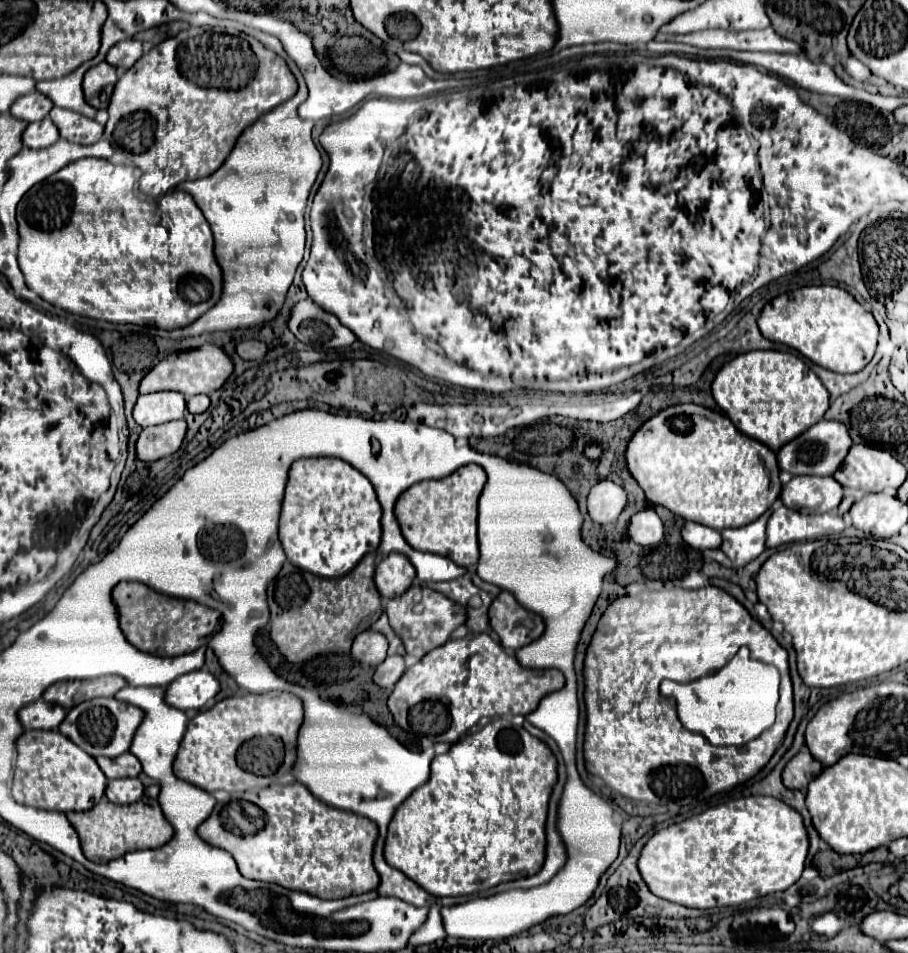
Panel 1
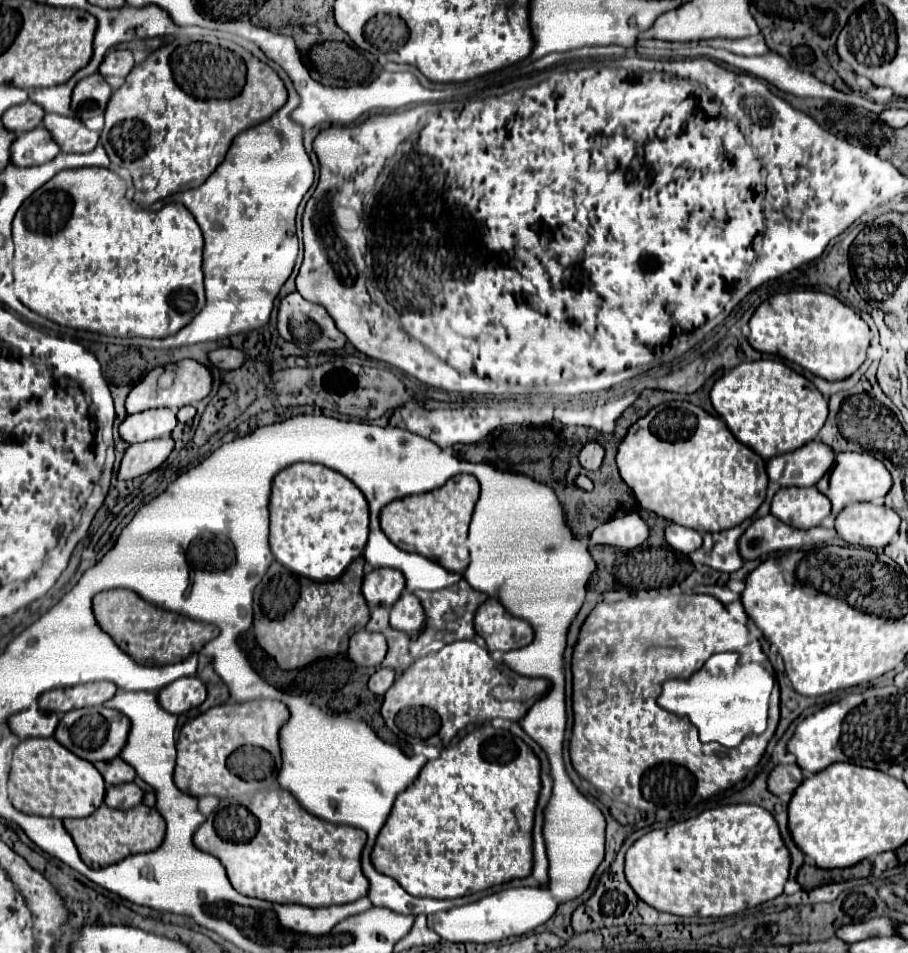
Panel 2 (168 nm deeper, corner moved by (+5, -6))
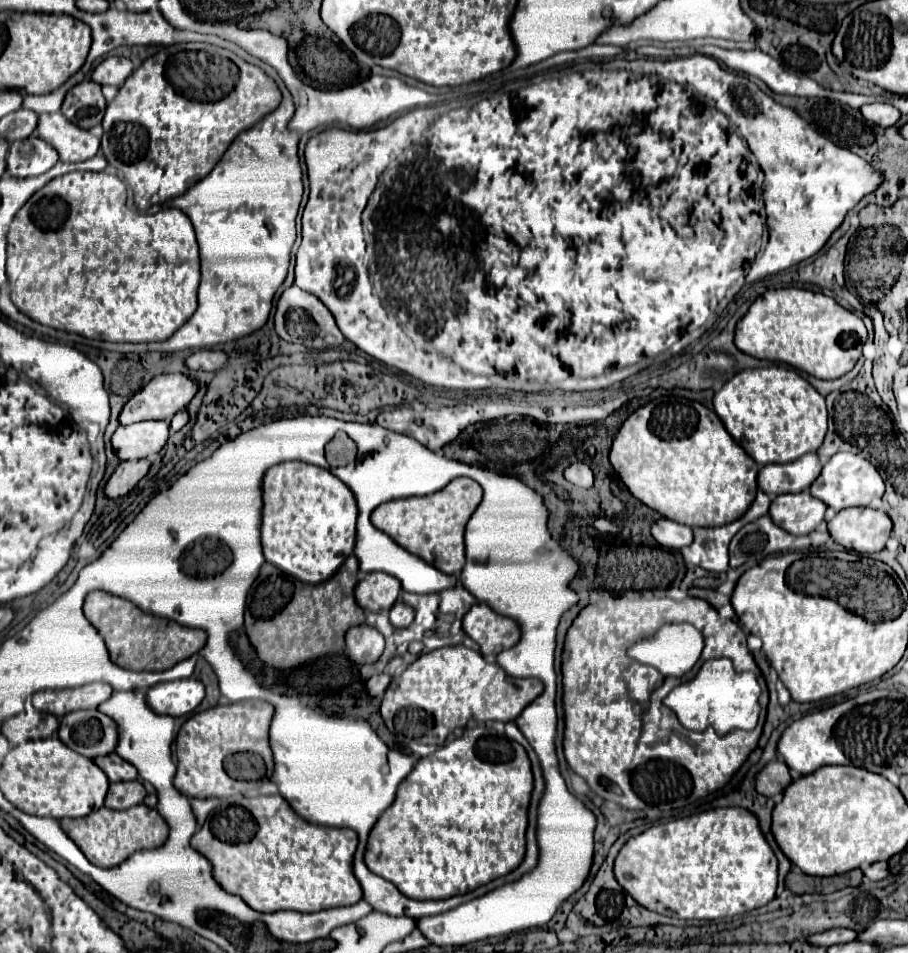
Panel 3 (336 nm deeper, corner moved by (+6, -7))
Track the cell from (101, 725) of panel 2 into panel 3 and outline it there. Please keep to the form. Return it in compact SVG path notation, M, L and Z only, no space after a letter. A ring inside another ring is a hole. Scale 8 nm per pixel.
M79 710L63 716L57 734L73 752L91 760L115 752L119 742L115 720L99 710Z

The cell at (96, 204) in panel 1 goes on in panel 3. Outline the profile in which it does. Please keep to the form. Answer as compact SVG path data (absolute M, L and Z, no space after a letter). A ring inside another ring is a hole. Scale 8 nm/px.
M71 172L63 174L49 184L45 184L27 204L15 214L15 220L9 226L7 234L7 252L5 252L5 274L9 276L9 292L11 300L19 304L21 312L27 312L39 324L47 324L57 330L75 332L95 340L107 342L161 342L173 336L197 310L197 286L200 284L200 256L197 248L197 238L191 220L179 212L177 208L165 208L157 214L141 214L131 212L125 204L125 184L115 174L105 172Z

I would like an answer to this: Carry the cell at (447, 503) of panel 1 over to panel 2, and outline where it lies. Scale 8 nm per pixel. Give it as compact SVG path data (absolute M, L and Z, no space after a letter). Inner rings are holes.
M462 473L454 475L444 487L410 495L404 499L396 499L382 507L380 511L380 527L388 535L388 539L402 547L404 551L412 551L418 555L424 555L436 563L440 563L448 571L462 573L468 565L468 551L458 541L450 541L452 535L466 535L468 523L474 511L474 505L480 495L480 485L476 477Z

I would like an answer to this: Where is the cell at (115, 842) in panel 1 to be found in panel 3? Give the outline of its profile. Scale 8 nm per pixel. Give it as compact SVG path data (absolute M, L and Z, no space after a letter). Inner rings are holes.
M145 804L133 806L129 810L121 810L121 812L109 810L103 806L85 818L63 818L61 828L81 848L85 858L99 868L119 866L133 852L159 848L167 840L167 822L159 816L155 808L147 808Z

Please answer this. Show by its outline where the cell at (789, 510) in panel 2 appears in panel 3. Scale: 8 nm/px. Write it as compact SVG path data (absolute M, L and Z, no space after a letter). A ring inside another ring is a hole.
M809 492L797 494L781 494L773 498L769 514L777 526L791 534L809 534L813 532L825 518L827 504Z

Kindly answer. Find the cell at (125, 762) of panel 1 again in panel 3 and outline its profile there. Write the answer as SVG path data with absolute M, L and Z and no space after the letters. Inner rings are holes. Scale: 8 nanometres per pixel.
M107 754L95 758L95 764L107 774L109 782L123 782L123 780L137 780L137 770L133 764L125 762L121 756Z

